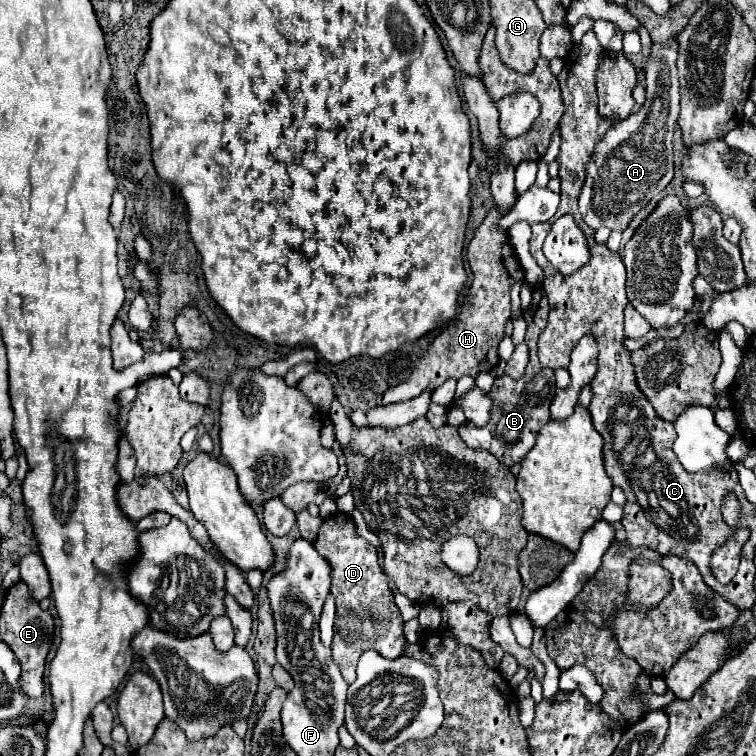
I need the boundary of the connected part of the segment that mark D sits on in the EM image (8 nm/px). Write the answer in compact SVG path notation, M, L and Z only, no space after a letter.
M336 512L326 518L314 548L332 566L332 596L336 600L336 636L332 644L332 658L338 664L344 680L354 682L356 662L366 650L376 650L384 658L398 658L404 650L402 616L394 604L394 594L388 588L386 574L378 564L378 550L358 536L356 524L350 514Z

